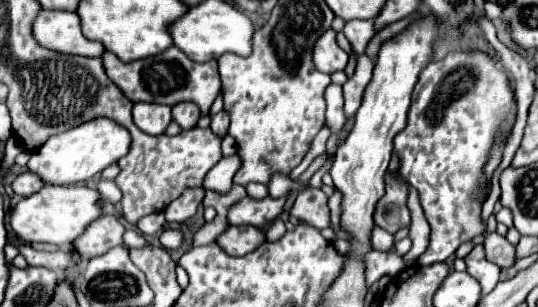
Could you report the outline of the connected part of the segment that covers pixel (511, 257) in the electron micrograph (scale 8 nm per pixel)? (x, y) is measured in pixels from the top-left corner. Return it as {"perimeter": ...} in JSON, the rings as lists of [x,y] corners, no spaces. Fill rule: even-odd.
{"perimeter":[[[487,232],[485,240],[485,254],[491,262],[495,262],[501,268],[509,268],[515,264],[515,246],[507,242],[505,236],[497,234],[497,232]]]}

